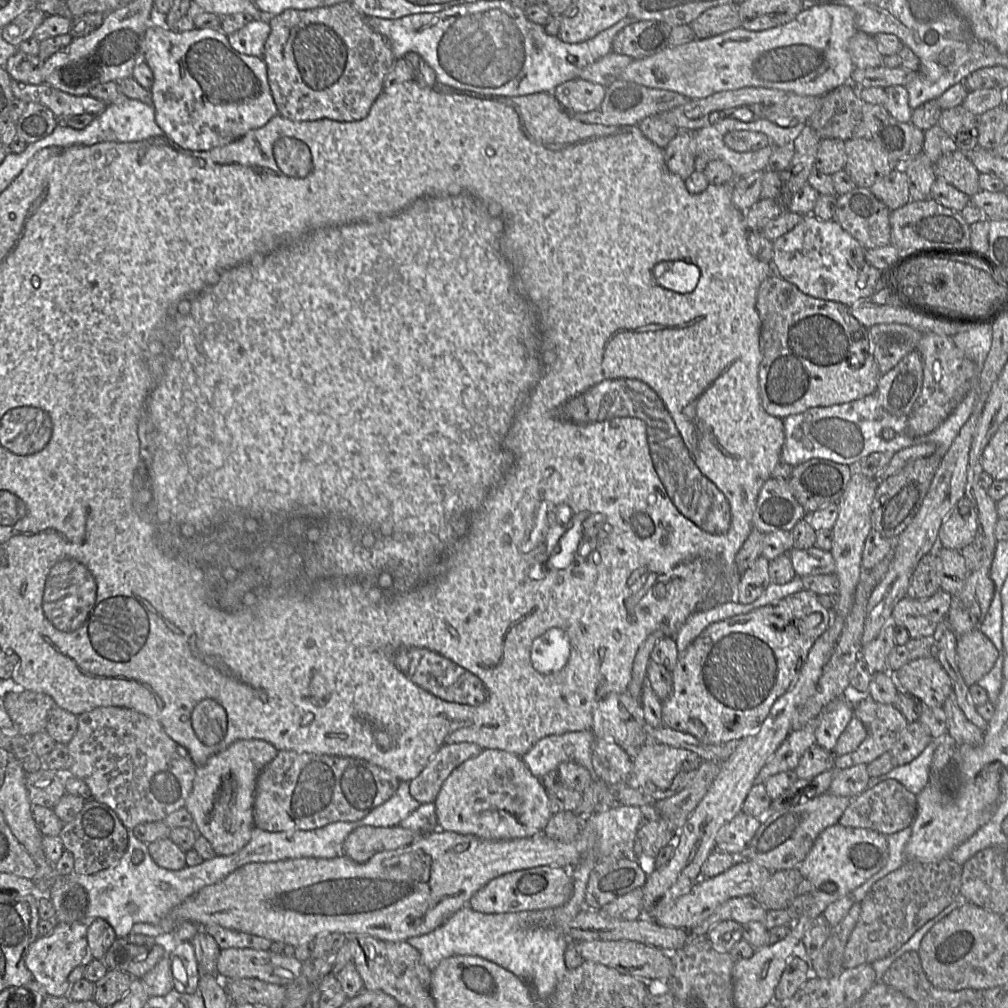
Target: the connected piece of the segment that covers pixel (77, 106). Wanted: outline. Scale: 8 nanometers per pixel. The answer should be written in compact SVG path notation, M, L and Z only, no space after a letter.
M11 79L11 90L15 98L25 103L35 102L46 106L59 122L84 113L99 115L108 106L89 95L74 96L46 83L31 85Z

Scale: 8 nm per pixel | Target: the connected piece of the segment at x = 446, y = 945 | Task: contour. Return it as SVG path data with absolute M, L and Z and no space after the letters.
M466 905L435 930L406 941L419 951L423 962L431 971L443 959L451 956L478 956L493 962L528 984L536 1000L544 1007L568 970L564 959L568 939L563 933L556 931L553 908L484 914Z

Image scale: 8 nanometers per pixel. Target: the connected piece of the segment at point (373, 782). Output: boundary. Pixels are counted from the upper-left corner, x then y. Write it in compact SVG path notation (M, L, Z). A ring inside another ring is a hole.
M278 751L256 781L254 824L265 831L281 832L357 821L391 798L398 785L393 774L361 759Z

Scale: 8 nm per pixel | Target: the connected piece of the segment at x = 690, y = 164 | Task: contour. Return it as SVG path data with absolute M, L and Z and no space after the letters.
M680 131L664 149L667 168L683 180L695 171L696 156L693 131Z

